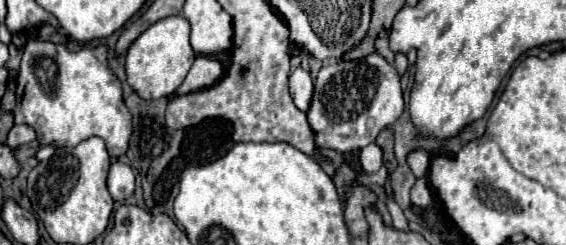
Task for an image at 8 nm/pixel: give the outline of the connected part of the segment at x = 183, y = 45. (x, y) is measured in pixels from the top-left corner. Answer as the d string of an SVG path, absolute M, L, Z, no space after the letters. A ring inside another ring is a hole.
M167 16L151 24L129 46L125 54L127 82L145 100L171 96L185 80L193 62L195 62L195 52L189 44L189 22L183 16Z

